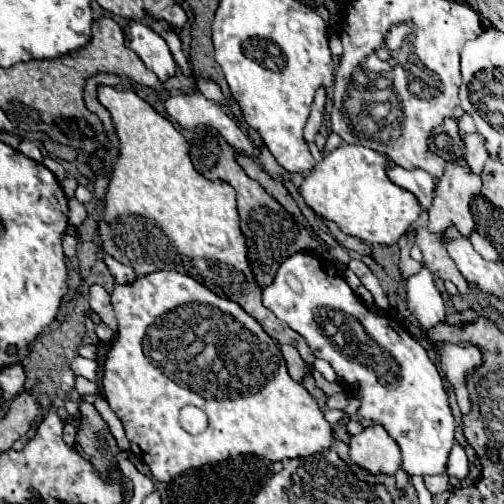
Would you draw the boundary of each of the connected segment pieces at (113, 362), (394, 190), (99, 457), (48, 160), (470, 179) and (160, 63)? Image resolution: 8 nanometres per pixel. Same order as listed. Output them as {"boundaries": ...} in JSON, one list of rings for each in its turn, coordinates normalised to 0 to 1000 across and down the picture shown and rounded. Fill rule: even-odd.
{"boundaries":[[[[317,536],[278,548],[262,563],[230,567],[222,579],[222,611],[234,663],[206,718],[206,790],[242,833],[250,869],[258,885],[266,885],[258,893],[298,925],[310,952],[333,956],[349,940],[429,921],[472,901],[504,901],[548,917],[631,901],[659,881],[655,841],[603,766],[575,750],[552,679],[468,599],[429,587],[365,540]],[[373,802],[393,806],[413,825],[413,853],[393,865],[377,865],[353,837],[357,810]]],[[[683,286],[647,306],[607,349],[591,373],[603,401],[643,437],[663,440],[683,464],[706,468],[726,484],[782,488],[833,425],[821,385],[774,361],[762,341],[766,310],[706,286]]],[[[163,798],[159,821],[163,821],[163,837],[155,845],[151,889],[171,913],[187,921],[187,929],[206,948],[218,948],[214,933],[230,929],[230,901],[238,889],[230,885],[230,873],[214,857],[210,837],[202,833],[198,817],[187,806]]],[[[87,312],[83,325],[99,337],[117,361],[123,361],[131,353],[131,341],[123,327],[101,312]]],[[[901,313],[885,321],[881,345],[865,357],[865,381],[857,409],[849,413],[849,456],[877,464],[889,448],[905,448],[917,468],[929,468],[940,456],[940,433],[933,421],[933,397],[952,385],[956,357],[948,345],[940,345],[921,313]]],[[[262,44],[254,56],[246,56],[246,67],[254,95],[262,95],[290,135],[302,139],[321,163],[353,147],[353,127],[345,123],[333,87],[298,52]]]]}

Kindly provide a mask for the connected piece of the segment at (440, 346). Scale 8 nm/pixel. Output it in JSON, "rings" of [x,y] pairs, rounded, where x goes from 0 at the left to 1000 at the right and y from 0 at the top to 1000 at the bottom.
{"rings":[[[865,679],[861,687],[865,687],[865,706],[873,718],[873,730],[877,730],[881,746],[889,750],[889,758],[901,766],[905,794],[909,794],[917,821],[925,821],[933,813],[933,794],[929,794],[921,754],[933,734],[940,734],[944,726],[956,722],[952,718],[956,702],[944,687],[905,687],[905,683],[889,683],[889,679]]]}

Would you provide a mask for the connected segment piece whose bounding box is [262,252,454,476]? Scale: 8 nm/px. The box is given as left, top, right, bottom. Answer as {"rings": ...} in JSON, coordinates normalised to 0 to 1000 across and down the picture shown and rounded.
{"rings":[[[587,500],[587,508],[575,508],[556,524],[540,567],[520,575],[520,599],[548,623],[548,631],[567,639],[607,675],[627,710],[647,714],[663,730],[671,758],[694,786],[714,790],[710,821],[722,833],[738,833],[738,841],[754,841],[770,865],[786,873],[798,897],[798,929],[810,944],[881,937],[893,889],[901,881],[901,825],[889,806],[889,782],[881,774],[877,746],[869,742],[849,698],[806,655],[798,655],[778,631],[734,615],[702,583],[667,532],[607,500]]]}

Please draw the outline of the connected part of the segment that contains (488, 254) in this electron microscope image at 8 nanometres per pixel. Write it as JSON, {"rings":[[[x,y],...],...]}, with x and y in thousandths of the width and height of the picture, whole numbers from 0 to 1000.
{"rings":[[[937,460],[933,480],[937,480],[937,488],[944,492],[944,500],[948,500],[952,508],[960,508],[964,516],[976,516],[976,520],[988,520],[988,516],[992,516],[992,508],[988,508],[988,500],[980,496],[980,488],[976,488],[964,472],[956,472],[948,460]]]}

